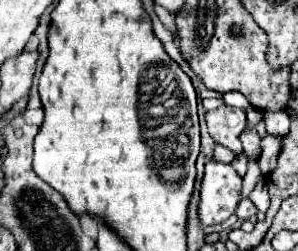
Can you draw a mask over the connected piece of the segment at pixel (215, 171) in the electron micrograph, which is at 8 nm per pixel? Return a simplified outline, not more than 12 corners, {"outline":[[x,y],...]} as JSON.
{"outline":[[210,160],[202,178],[202,226],[236,212],[242,178],[230,164]]}

